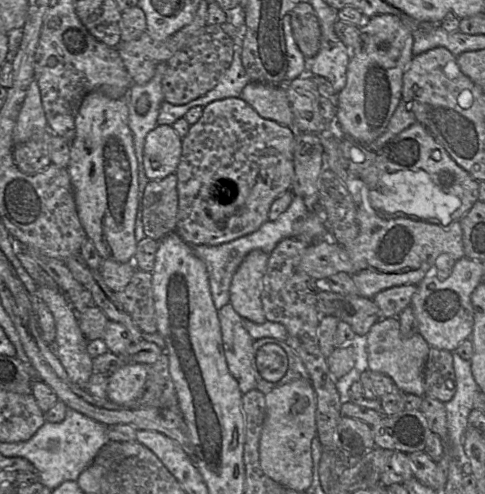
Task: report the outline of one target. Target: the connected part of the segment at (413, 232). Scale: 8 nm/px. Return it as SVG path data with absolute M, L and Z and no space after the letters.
M319 134L324 153L324 168L333 171L351 194L357 213L358 235L344 247L352 268L348 274L354 280L360 296L372 299L378 292L402 285L418 285L427 275L435 274L435 261L441 254L449 254L455 261L465 257L463 231L460 221L448 226L409 218L384 219L373 208L368 185L348 168L340 148L340 141L330 134Z

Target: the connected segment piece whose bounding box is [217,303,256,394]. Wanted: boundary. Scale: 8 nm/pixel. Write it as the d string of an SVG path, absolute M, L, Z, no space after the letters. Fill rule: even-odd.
M230 303L220 308L217 314L228 369L237 380L241 393L245 394L256 389L256 380L251 365L254 339L242 326L243 318Z

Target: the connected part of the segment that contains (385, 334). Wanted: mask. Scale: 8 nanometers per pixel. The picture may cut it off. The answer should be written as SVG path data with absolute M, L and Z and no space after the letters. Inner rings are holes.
M398 317L381 318L366 334L366 348L367 370L389 376L406 394L424 396L423 371L430 346L420 333L405 337L400 331Z

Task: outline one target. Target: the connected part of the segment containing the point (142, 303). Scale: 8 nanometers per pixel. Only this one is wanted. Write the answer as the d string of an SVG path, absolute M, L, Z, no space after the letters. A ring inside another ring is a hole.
M136 269L128 285L115 292L115 298L142 333L157 333L150 272Z

